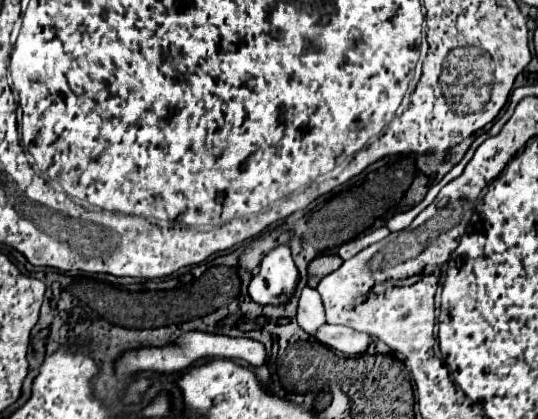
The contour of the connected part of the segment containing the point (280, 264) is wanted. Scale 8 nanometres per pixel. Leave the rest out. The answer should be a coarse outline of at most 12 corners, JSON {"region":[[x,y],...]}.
{"region":[[280,245],[250,281],[258,305],[284,305],[300,273]]}

